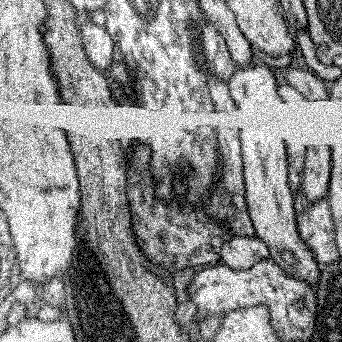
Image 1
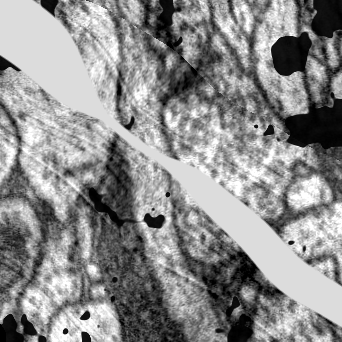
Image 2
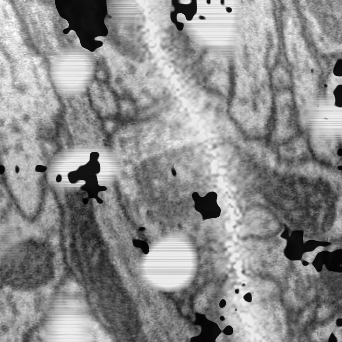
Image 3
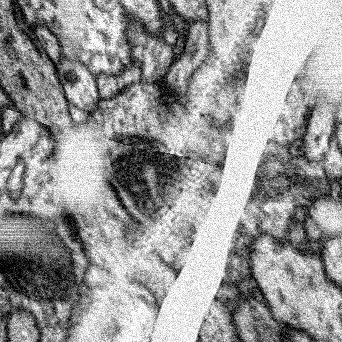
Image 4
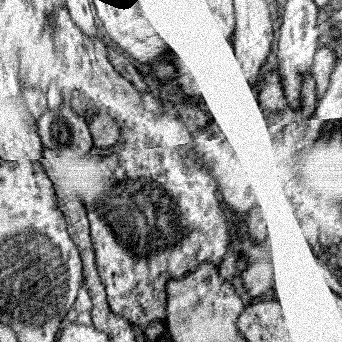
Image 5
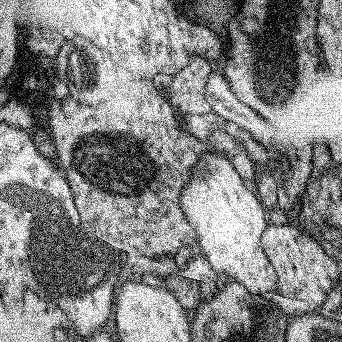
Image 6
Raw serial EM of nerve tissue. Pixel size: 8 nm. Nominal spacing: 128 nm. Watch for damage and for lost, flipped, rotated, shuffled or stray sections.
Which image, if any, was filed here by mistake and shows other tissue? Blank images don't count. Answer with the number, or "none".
none

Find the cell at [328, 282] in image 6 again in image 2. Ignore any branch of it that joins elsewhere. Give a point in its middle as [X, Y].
[339, 230]

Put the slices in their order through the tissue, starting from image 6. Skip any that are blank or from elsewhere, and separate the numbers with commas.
6, 5, 4, 3, 2, 1

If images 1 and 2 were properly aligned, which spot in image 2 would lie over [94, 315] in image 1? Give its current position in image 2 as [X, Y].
[126, 290]

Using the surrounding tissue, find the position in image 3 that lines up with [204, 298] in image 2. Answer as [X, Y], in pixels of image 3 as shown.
[183, 321]

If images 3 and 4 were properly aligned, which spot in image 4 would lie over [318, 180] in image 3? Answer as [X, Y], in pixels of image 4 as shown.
[340, 172]

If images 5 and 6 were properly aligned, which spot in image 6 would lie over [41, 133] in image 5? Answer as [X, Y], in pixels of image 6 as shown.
[58, 66]

